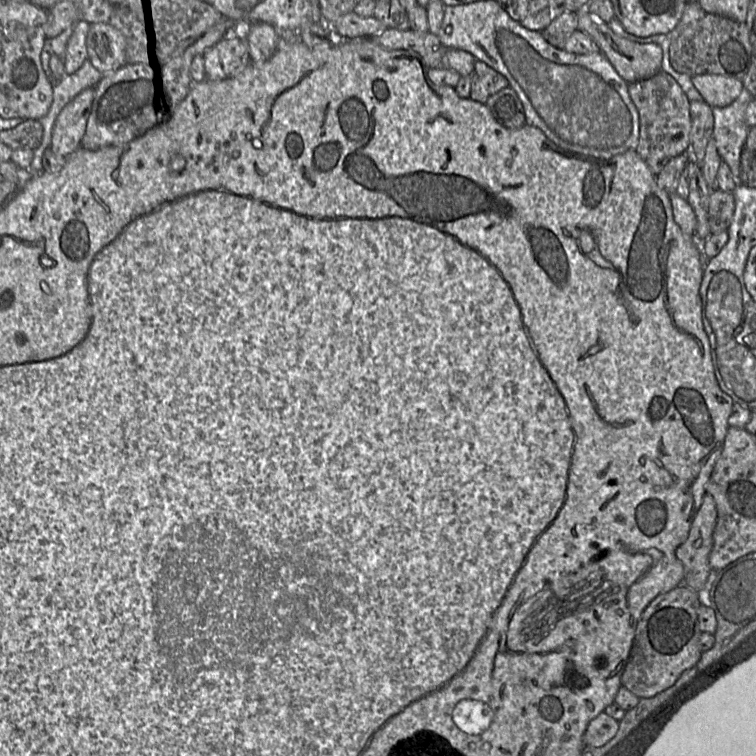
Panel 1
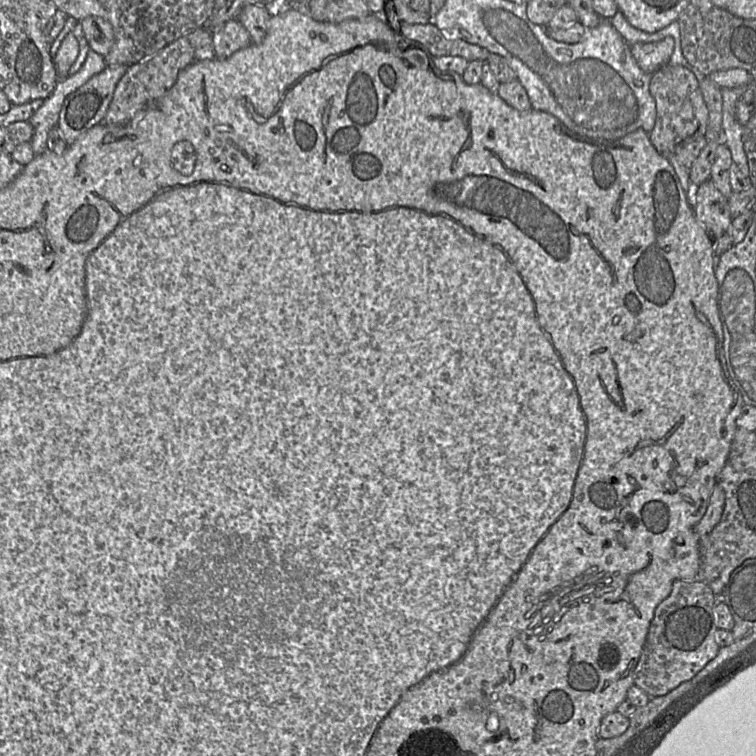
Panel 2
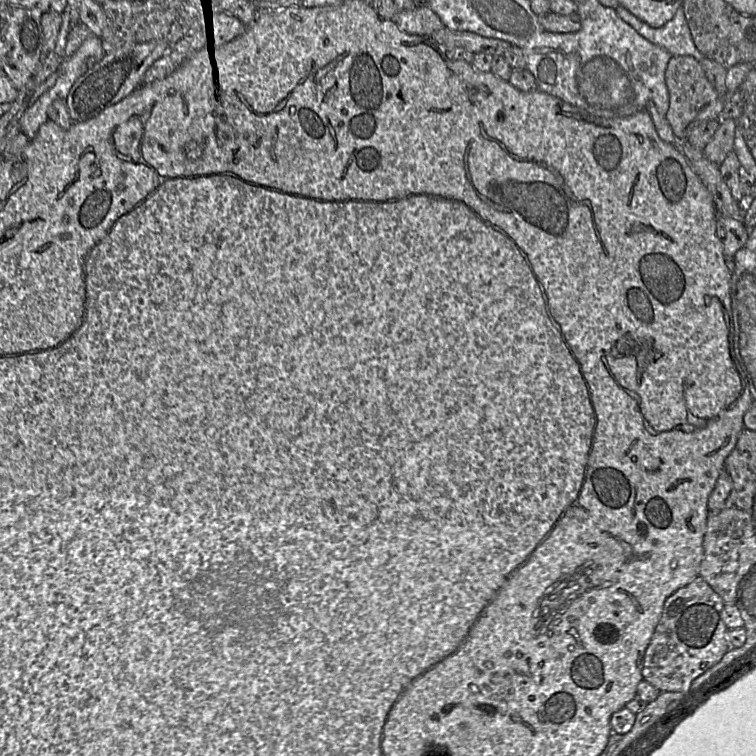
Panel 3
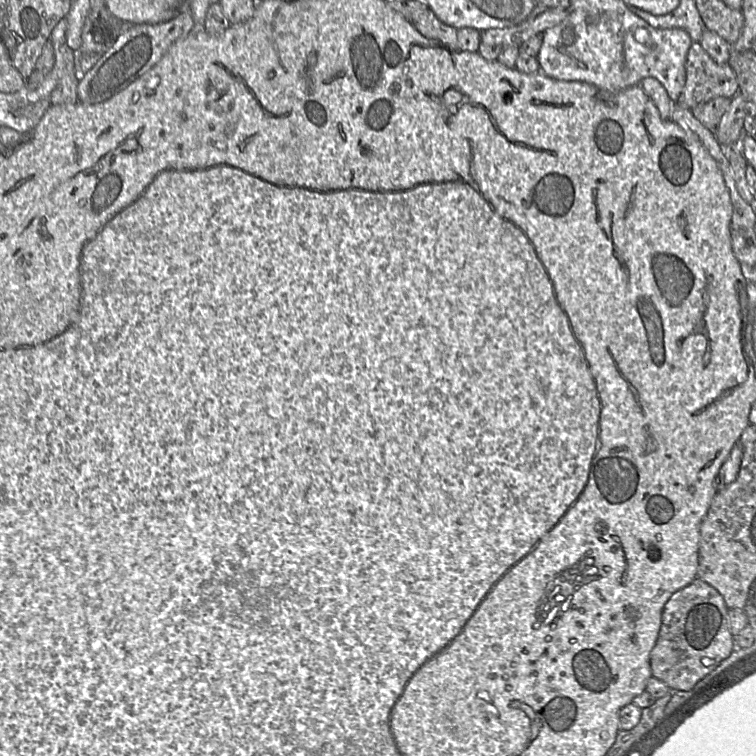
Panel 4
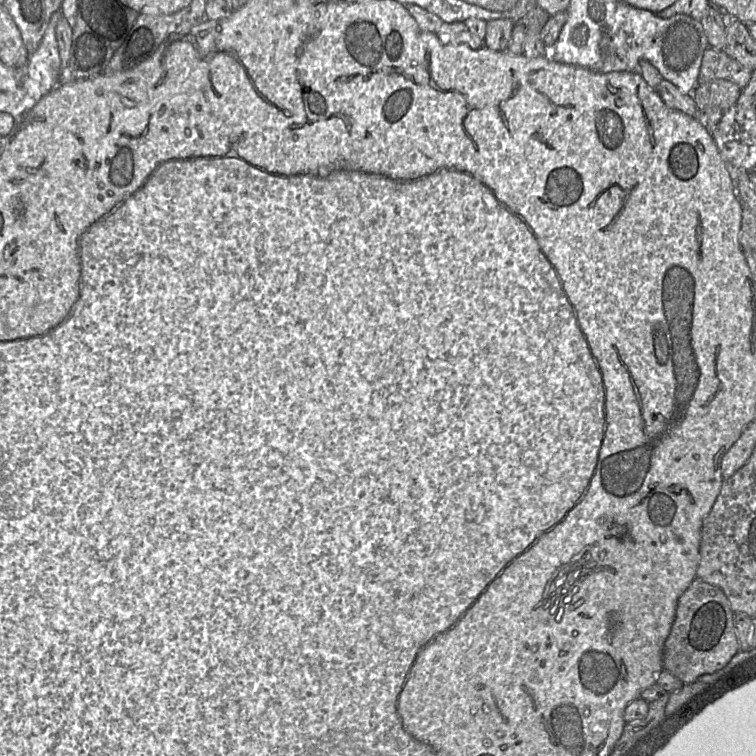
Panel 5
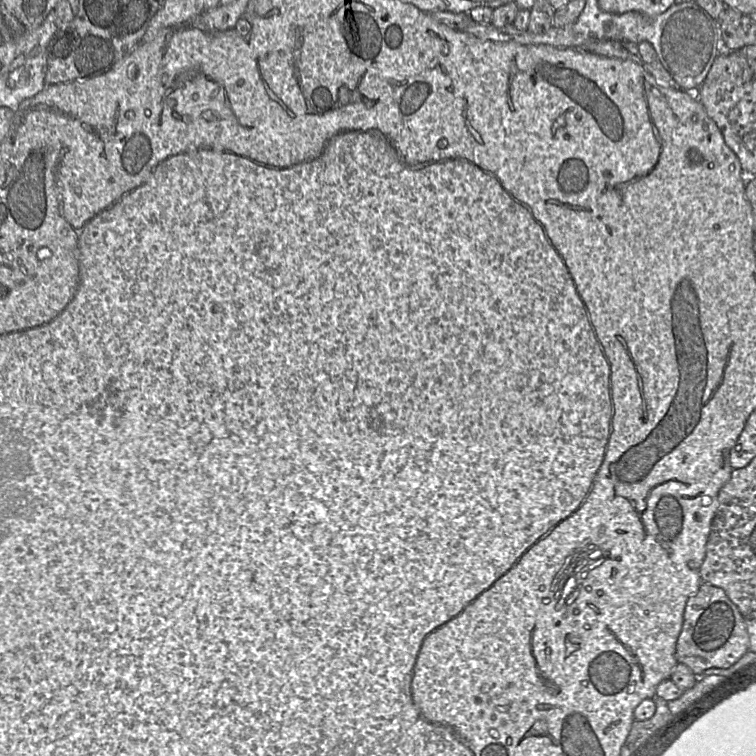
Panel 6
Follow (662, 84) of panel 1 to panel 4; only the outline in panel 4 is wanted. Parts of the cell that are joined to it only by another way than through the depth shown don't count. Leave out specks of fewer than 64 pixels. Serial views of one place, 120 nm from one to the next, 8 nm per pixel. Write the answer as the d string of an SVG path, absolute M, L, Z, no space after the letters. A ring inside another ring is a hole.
M693 43L690 47L686 63L686 82L676 104L682 108L692 110L698 104L705 103L717 97L732 99L739 92L739 85L733 69L728 63L716 63L702 48L700 43Z

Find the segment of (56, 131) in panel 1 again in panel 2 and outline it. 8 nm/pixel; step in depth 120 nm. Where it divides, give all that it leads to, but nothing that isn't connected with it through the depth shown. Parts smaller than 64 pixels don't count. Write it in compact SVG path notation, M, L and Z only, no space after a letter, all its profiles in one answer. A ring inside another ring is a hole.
M107 65L104 70L91 77L65 98L59 112L57 127L67 144L73 143L88 129L104 120L117 83L127 71L128 66L130 65Z

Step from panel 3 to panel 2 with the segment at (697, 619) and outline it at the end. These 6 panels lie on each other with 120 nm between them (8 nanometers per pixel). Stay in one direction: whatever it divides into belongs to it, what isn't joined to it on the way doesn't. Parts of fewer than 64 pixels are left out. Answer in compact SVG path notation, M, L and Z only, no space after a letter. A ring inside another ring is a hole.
M699 577L673 582L670 594L655 609L635 668L634 685L650 697L665 695L690 680L716 656L720 647L715 641L718 628L714 620L714 606L718 600L707 583Z

